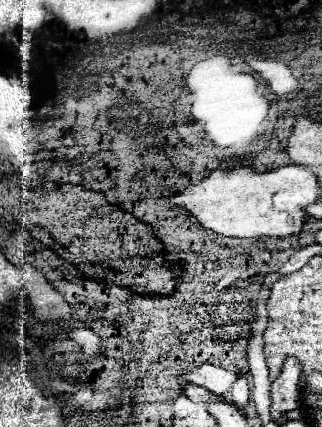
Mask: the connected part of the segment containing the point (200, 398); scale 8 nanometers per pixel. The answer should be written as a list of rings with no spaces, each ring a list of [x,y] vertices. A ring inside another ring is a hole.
[[[182,385],[182,395],[186,395],[190,401],[194,401],[194,403],[208,403],[208,401],[212,401],[212,399],[222,399],[222,395],[218,397],[218,395],[214,395],[214,393],[210,393],[208,389],[204,389],[204,387],[198,387],[198,385]]]

